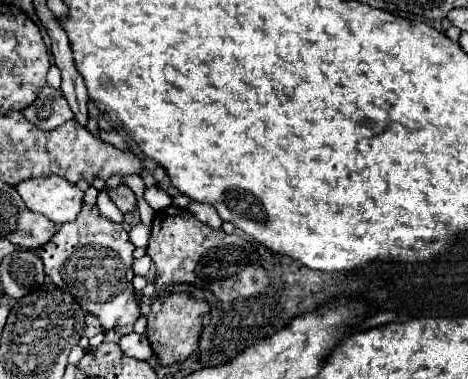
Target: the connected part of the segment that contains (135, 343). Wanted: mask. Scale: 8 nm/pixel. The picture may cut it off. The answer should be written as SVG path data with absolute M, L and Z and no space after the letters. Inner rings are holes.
M137 333L123 335L119 339L119 347L123 349L123 353L127 357L133 357L133 359L151 359L151 355L153 355L153 349L151 349L147 337L137 335Z

